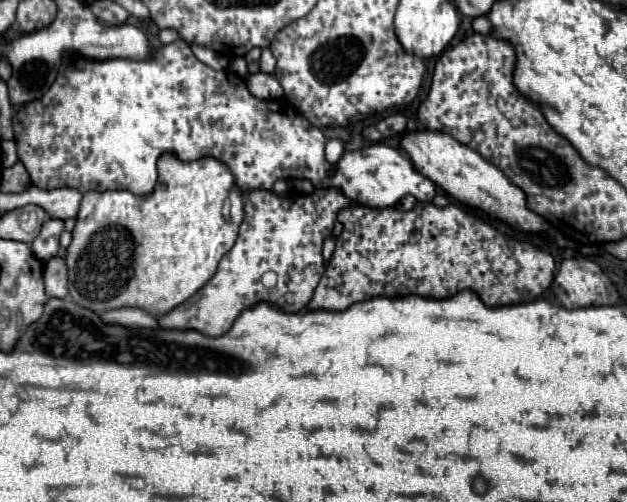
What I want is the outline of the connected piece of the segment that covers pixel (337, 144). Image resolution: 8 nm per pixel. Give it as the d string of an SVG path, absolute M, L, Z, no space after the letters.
M329 140L325 146L325 158L331 162L331 158L335 158L335 162L343 156L343 142L341 140Z

